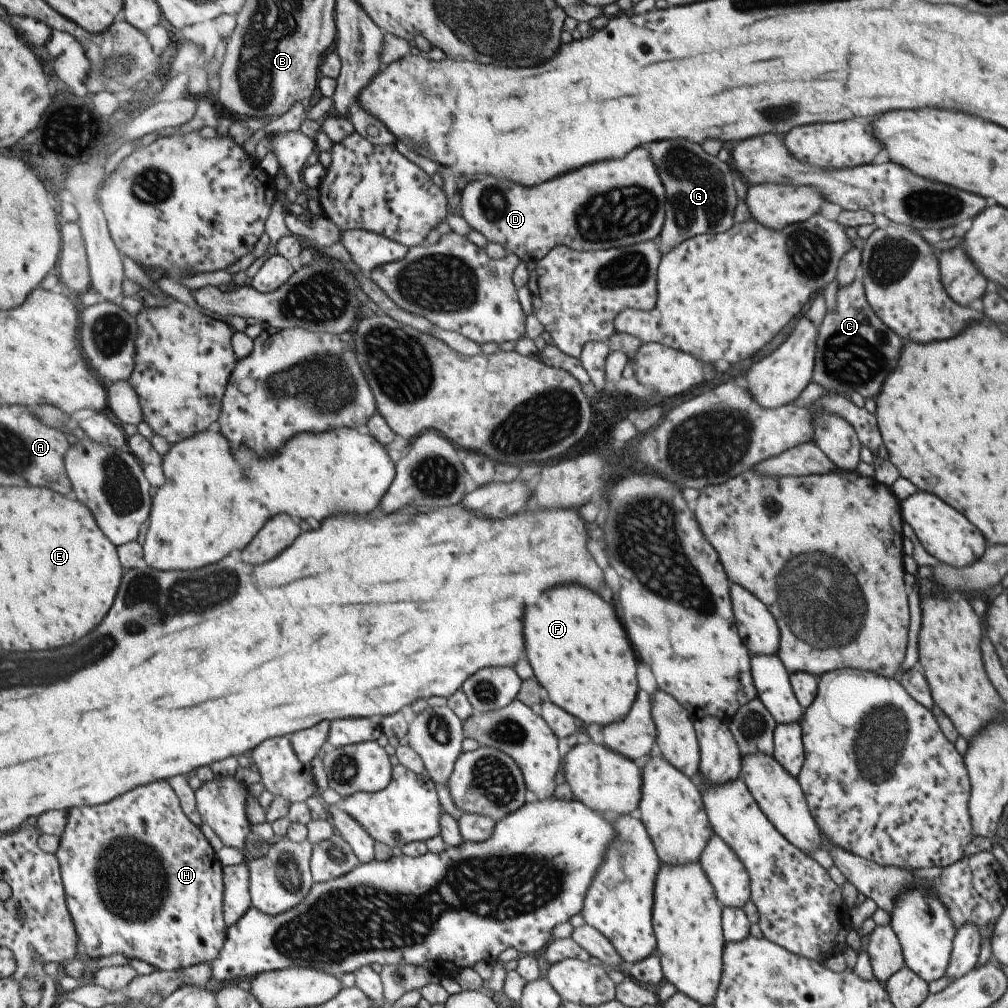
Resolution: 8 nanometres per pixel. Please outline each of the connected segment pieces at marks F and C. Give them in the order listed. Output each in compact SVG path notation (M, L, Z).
M563 584L543 592L543 598L535 606L527 606L525 616L525 638L527 638L527 660L531 664L533 676L545 688L547 698L574 714L585 724L604 727L619 722L627 716L637 692L635 680L635 658L627 642L615 608L607 604L597 592L579 586Z
M853 279L849 284L838 287L834 309L825 313L817 327L811 382L820 384L824 392L831 391L846 397L857 392L864 399L874 399L885 376L895 368L901 338L871 310L860 280Z

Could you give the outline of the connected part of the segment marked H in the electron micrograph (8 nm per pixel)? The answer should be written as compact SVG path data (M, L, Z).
M153 782L147 786L139 786L125 796L115 798L109 804L101 806L81 806L75 810L69 810L69 824L61 835L60 847L56 852L60 865L62 866L62 877L66 890L67 904L71 911L75 926L78 928L80 945L83 945L83 952L90 958L100 959L101 957L123 954L127 958L144 960L150 962L156 969L176 971L186 969L199 963L211 963L222 953L227 942L229 927L224 914L225 878L224 864L220 861L213 846L209 844L207 836L182 809L181 799L174 791L169 782Z

